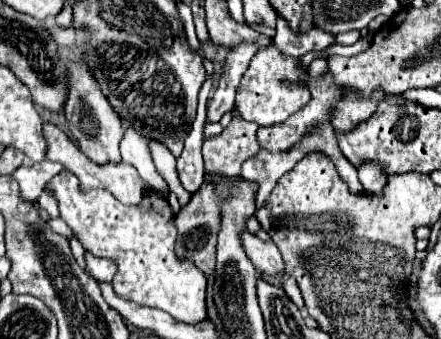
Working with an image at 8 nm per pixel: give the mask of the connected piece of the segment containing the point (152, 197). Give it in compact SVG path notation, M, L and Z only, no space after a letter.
M60 171L56 177L52 177L46 185L46 189L56 197L60 207L60 219L66 221L66 225L74 231L76 239L84 245L86 251L90 251L96 257L112 259L118 265L118 273L112 281L114 293L126 301L138 303L142 307L156 307L166 313L170 313L174 319L184 323L198 323L206 319L206 275L188 259L180 259L174 251L176 247L176 213L172 211L168 199L156 191L146 189L142 201L138 205L122 205L112 193L104 189L94 189L88 193L82 193L80 183L76 177L68 171Z

